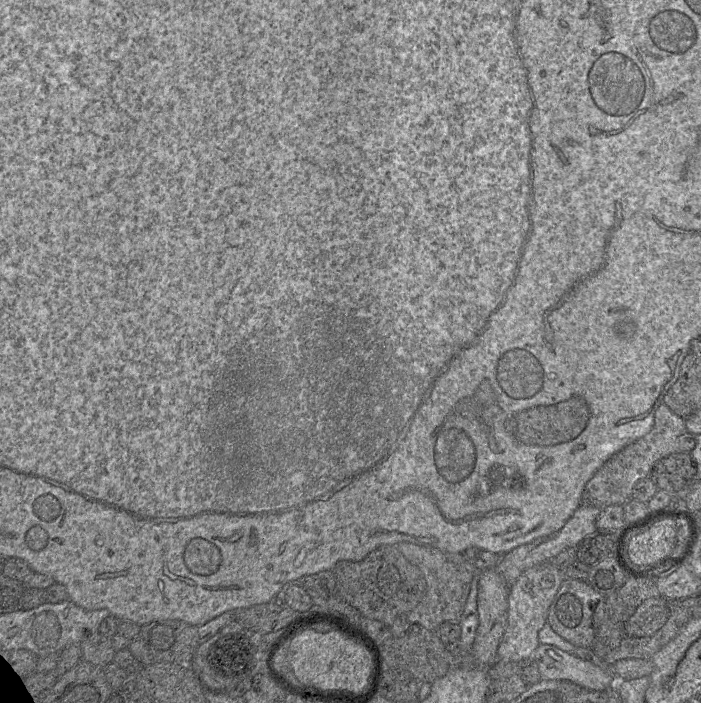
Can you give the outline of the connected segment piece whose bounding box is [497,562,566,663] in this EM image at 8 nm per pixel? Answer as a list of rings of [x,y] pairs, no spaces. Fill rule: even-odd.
[[[546,562],[526,570],[510,586],[508,620],[497,651],[498,660],[520,663],[532,656],[540,645],[538,633],[547,622],[550,606],[565,578],[564,571]]]

